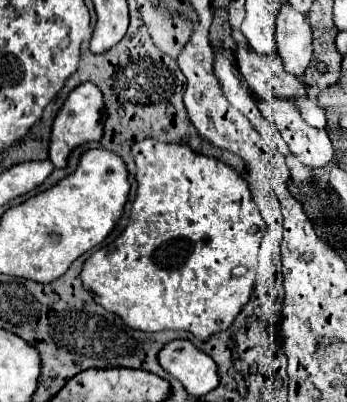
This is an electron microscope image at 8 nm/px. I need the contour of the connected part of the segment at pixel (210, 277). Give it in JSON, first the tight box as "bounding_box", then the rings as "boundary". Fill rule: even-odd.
{"bounding_box":[81,139,267,341],"boundary":[[[143,139],[139,143],[135,143],[131,147],[135,165],[137,165],[137,197],[133,201],[131,207],[131,217],[129,223],[125,227],[125,231],[111,241],[109,245],[101,247],[99,251],[95,251],[93,255],[87,257],[87,261],[83,263],[83,271],[81,271],[81,281],[83,287],[93,295],[93,299],[105,307],[107,311],[119,315],[123,319],[123,323],[127,323],[131,329],[139,329],[139,331],[165,331],[165,329],[183,329],[193,333],[197,339],[205,341],[209,339],[213,333],[225,331],[233,319],[237,317],[237,313],[243,309],[243,305],[249,301],[249,295],[253,291],[253,283],[255,283],[255,271],[257,271],[257,251],[261,247],[261,239],[265,237],[267,231],[267,223],[261,217],[259,207],[253,203],[251,193],[247,183],[239,177],[239,173],[231,167],[227,167],[225,163],[213,159],[213,157],[205,157],[199,155],[195,151],[191,151],[187,145],[177,145],[177,143],[161,143],[155,139]],[[237,267],[245,267],[247,271],[243,275],[235,273]]]}

